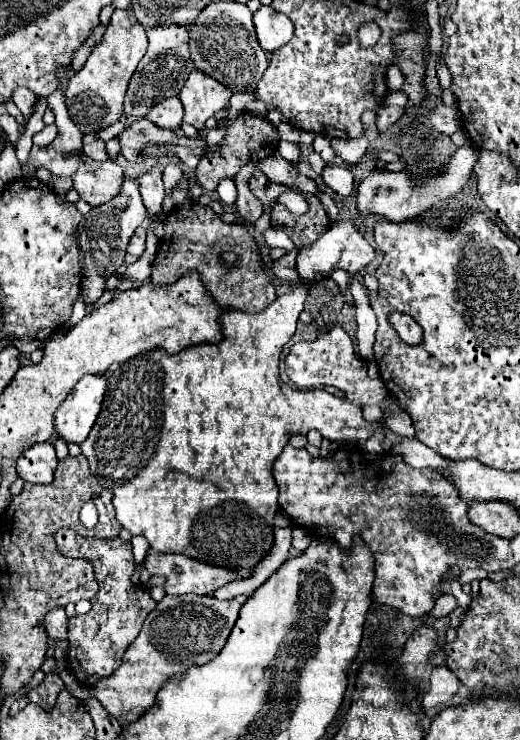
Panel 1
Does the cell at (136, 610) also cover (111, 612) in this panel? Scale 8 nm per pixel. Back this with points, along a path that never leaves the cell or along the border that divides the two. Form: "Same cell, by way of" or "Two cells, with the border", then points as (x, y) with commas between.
Same cell, by way of (119, 614)

